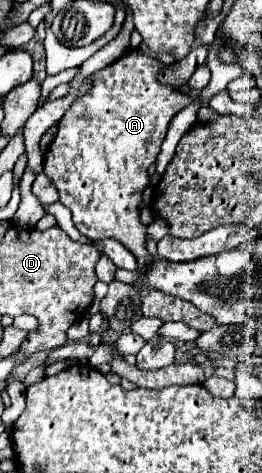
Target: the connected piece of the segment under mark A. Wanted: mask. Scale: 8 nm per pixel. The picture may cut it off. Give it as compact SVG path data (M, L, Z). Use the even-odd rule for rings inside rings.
M130 49L108 67L92 73L90 89L84 95L76 97L70 109L64 113L58 125L56 139L52 141L52 145L44 155L44 173L56 185L60 193L60 203L72 211L76 229L92 241L98 241L102 237L118 239L130 251L134 251L140 271L146 267L150 259L144 247L146 227L138 219L142 189L150 181L148 167L156 161L160 153L160 145L166 137L172 115L188 107L190 103L200 103L200 97L184 95L180 89L172 85L160 85L158 73L162 69L164 69L162 61L154 59L142 49Z

